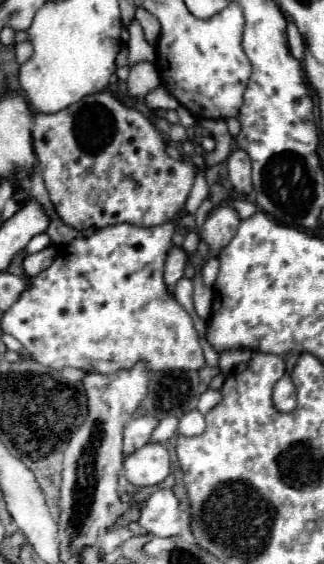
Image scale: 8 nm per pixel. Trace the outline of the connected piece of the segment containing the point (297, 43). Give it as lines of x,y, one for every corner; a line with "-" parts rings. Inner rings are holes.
289,23
287,25
287,39
289,39
289,49
291,49
291,55
295,59
303,59
303,51
305,51
305,43
303,43
303,37
299,33
299,29

